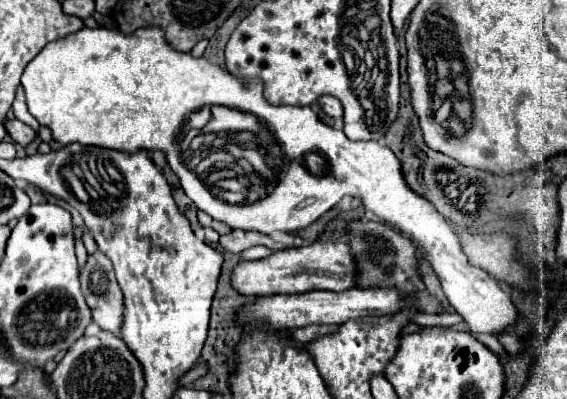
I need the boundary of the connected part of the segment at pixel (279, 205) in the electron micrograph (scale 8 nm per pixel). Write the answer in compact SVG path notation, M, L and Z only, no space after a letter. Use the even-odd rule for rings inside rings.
M84 26L74 34L54 40L52 44L46 44L44 50L26 66L22 74L22 86L26 92L26 104L28 104L30 114L42 126L50 128L52 138L56 142L60 142L62 146L78 142L82 146L98 146L98 148L118 150L118 152L128 152L128 154L134 154L140 150L146 150L146 152L162 150L166 154L170 168L178 176L184 194L194 202L194 206L206 212L208 216L212 216L214 220L228 224L230 228L256 230L262 234L272 234L276 230L296 232L310 226L334 204L338 204L344 196L360 198L368 212L372 212L380 220L394 224L402 234L408 234L418 242L418 246L426 254L426 260L432 264L434 272L440 278L442 290L450 306L466 320L470 332L474 334L484 332L484 334L498 336L506 332L508 326L520 320L518 308L512 302L510 292L502 290L494 278L484 274L484 270L476 270L474 266L468 266L468 260L464 258L460 250L460 242L454 236L448 222L444 220L444 216L428 200L420 198L408 188L400 170L402 164L390 148L372 140L370 142L348 140L342 130L326 126L318 118L314 108L310 106L270 104L268 100L264 100L264 82L260 78L254 78L252 82L244 82L232 76L228 70L220 68L218 64L212 64L204 58L194 58L190 52L172 50L172 46L168 46L164 30L162 28L158 30L158 26L138 28L132 34L122 34L120 30L110 30L110 28L100 28L100 26L98 28ZM214 104L254 114L260 122L266 124L266 138L256 138L254 154L244 154L242 160L236 162L236 168L232 166L224 170L214 168L208 174L208 178L202 180L202 176L198 176L196 172L188 170L182 164L176 136L192 112L204 106L214 106ZM312 152L324 158L324 170L320 174L312 174L310 170L306 170L306 164L304 164L306 154L312 154ZM266 190L274 196L258 196L260 192L266 192ZM236 192L240 192L240 202L230 204L228 198Z

